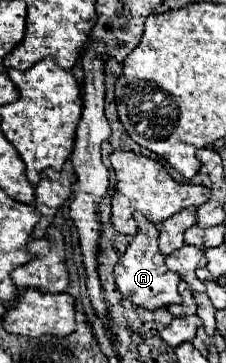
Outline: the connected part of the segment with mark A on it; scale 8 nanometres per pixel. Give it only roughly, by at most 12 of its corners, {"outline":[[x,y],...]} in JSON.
{"outline":[[144,215],[114,269],[138,307],[180,303],[178,273],[164,265],[158,229]]}

